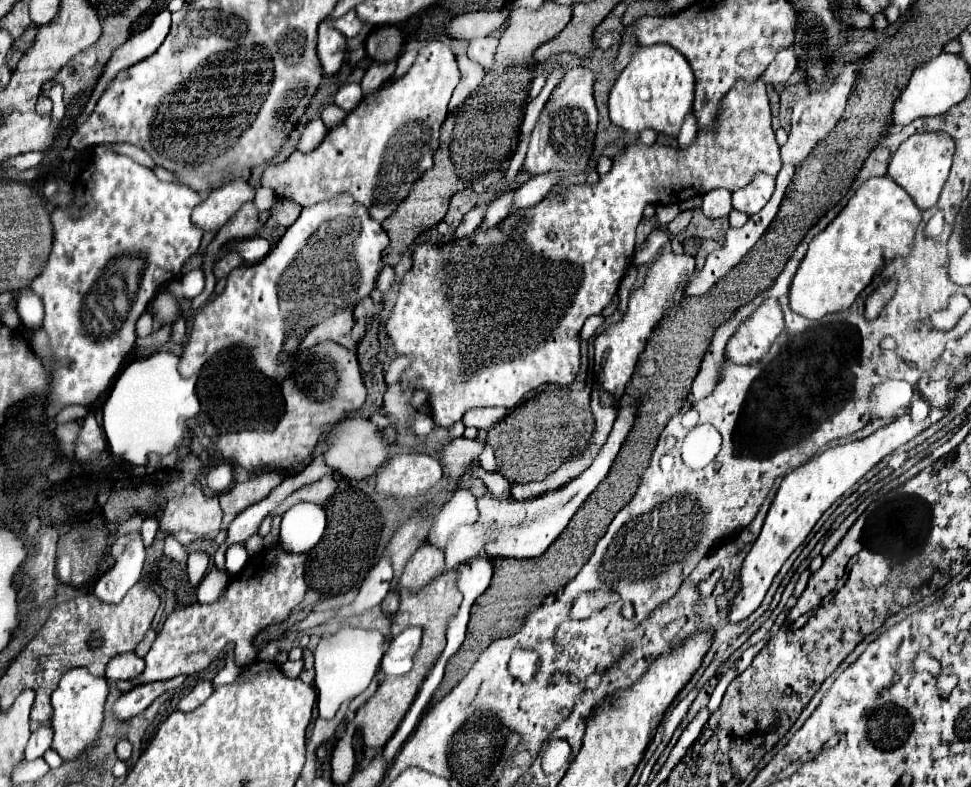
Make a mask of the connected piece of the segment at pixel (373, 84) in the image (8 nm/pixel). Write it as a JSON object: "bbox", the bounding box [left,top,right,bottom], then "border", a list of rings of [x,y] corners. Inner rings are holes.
{"bbox":[361,62,395,96],"border":[[[375,62],[371,64],[371,68],[365,72],[363,80],[361,80],[361,90],[363,90],[363,96],[379,90],[395,72],[395,62]]]}

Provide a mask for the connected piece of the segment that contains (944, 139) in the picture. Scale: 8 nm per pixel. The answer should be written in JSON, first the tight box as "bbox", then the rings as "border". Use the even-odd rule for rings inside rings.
{"bbox":[887,132,955,210],"border":[[[937,132],[913,134],[899,146],[895,156],[891,158],[887,174],[913,198],[913,202],[917,204],[919,210],[927,210],[927,208],[935,206],[939,200],[941,188],[949,176],[953,152],[955,152],[955,144],[945,134],[937,134]]]}

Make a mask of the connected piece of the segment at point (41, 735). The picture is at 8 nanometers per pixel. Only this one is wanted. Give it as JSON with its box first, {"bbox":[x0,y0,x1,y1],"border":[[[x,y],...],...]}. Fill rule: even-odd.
{"bbox":[25,726,53,760],"border":[[[37,726],[31,732],[31,738],[29,738],[29,744],[27,744],[27,750],[25,750],[25,758],[27,760],[41,758],[51,748],[51,742],[53,742],[51,726]]]}

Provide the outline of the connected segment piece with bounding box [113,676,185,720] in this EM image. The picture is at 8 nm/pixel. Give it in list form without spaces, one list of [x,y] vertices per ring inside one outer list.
[[[175,676],[171,680],[165,680],[165,682],[149,682],[149,684],[139,684],[135,686],[131,692],[123,694],[115,706],[113,706],[113,712],[119,720],[127,720],[131,716],[137,716],[141,714],[155,698],[159,698],[161,694],[169,692],[169,690],[175,690],[177,686],[181,686],[185,680],[185,676]]]

